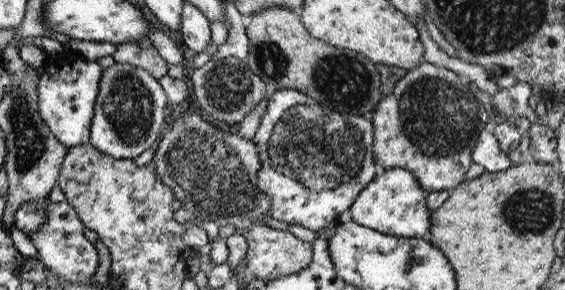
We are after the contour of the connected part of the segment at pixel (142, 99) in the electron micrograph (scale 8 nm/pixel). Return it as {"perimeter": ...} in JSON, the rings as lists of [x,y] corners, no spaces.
{"perimeter":[[[113,63],[103,68],[94,102],[93,117],[89,127],[89,144],[115,158],[134,159],[147,150],[159,137],[163,128],[164,107],[167,106],[165,88],[147,70],[131,64]]]}

